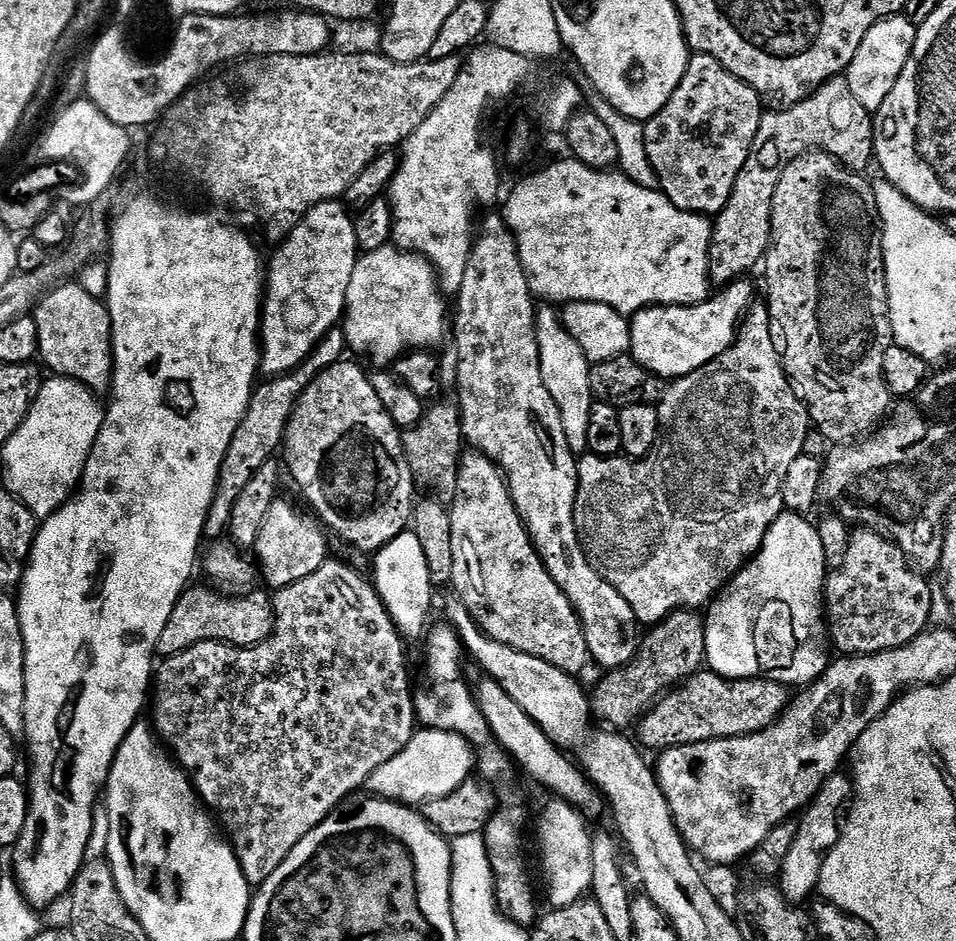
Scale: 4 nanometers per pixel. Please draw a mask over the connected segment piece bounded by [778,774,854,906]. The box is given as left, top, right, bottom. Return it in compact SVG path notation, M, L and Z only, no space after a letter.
M833 774L824 783L824 787L821 788L819 794L812 799L812 803L803 809L796 826L794 842L790 842L790 851L786 854L786 862L782 862L782 870L778 877L778 889L788 904L792 906L800 906L800 903L811 892L815 893L817 891L824 857L840 837L842 813L854 795L854 785L851 779L847 775L840 775Z

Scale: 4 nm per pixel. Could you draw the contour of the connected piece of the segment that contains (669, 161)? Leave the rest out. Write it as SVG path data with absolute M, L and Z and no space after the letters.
M693 55L670 102L666 102L666 106L662 106L662 110L644 124L646 154L657 172L659 191L683 212L715 217L726 206L734 190L734 182L742 166L746 166L746 158L758 134L761 115L762 101L749 84L734 78L734 74L730 74L730 70L723 68L714 57Z

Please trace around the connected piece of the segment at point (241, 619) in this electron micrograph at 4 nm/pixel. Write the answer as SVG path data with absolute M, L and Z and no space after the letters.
M208 586L185 588L174 606L174 614L170 614L170 622L166 622L158 637L155 655L160 658L177 656L190 646L215 640L236 648L253 648L266 642L266 638L272 636L276 612L272 608L273 597L267 591L260 591L253 590L247 596L226 596Z

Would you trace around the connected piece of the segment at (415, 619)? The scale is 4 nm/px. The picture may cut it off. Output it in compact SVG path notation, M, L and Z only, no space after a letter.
M406 530L398 534L398 538L382 546L380 551L375 553L373 560L376 561L372 564L370 580L380 596L380 601L384 603L388 617L392 619L396 631L405 641L411 642L416 639L419 641L429 627L428 611L432 608L432 591L434 591L422 545L418 543L418 538L412 531Z

